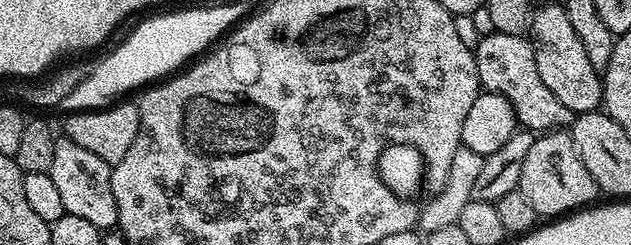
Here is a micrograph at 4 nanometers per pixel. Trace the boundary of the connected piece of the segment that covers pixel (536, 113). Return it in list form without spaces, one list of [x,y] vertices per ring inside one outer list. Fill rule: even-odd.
[[[488,32],[479,39],[474,53],[478,80],[489,94],[506,96],[516,113],[516,121],[523,129],[533,132],[556,132],[572,125],[573,112],[546,88],[542,76],[538,76],[536,53],[531,41],[524,34],[497,34]]]

